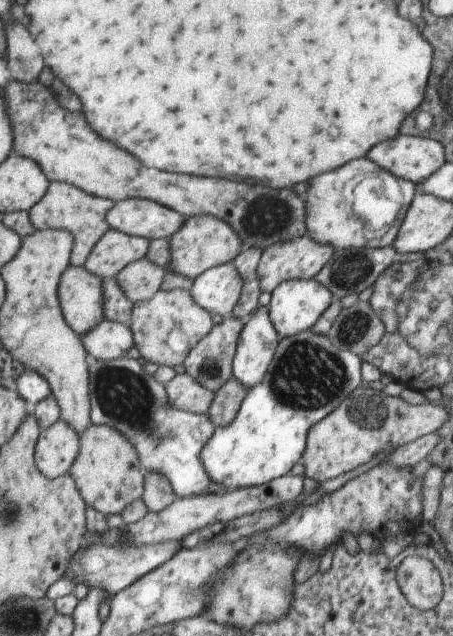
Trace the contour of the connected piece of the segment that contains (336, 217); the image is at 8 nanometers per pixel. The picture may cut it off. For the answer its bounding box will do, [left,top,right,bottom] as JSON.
[305,157,377,249]

